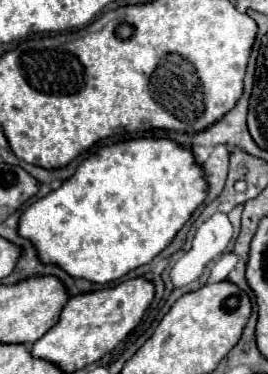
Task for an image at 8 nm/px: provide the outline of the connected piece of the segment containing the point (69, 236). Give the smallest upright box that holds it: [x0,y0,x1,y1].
[19,137,207,285]

